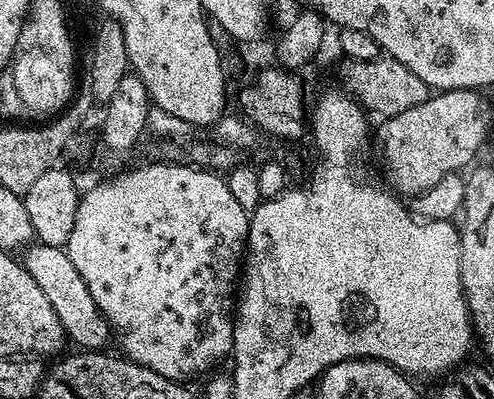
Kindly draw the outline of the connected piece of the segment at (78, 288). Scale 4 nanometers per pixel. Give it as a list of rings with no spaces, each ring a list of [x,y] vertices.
[[[37,242],[23,252],[22,262],[26,273],[34,277],[34,282],[42,288],[42,294],[48,298],[54,313],[58,313],[58,321],[62,321],[62,329],[69,340],[72,339],[80,349],[104,349],[110,343],[110,328],[104,320],[104,314],[94,305],[94,297],[90,297],[90,289],[86,289],[86,281],[82,281],[82,273],[74,269],[74,261],[70,261],[67,250],[54,245]]]

